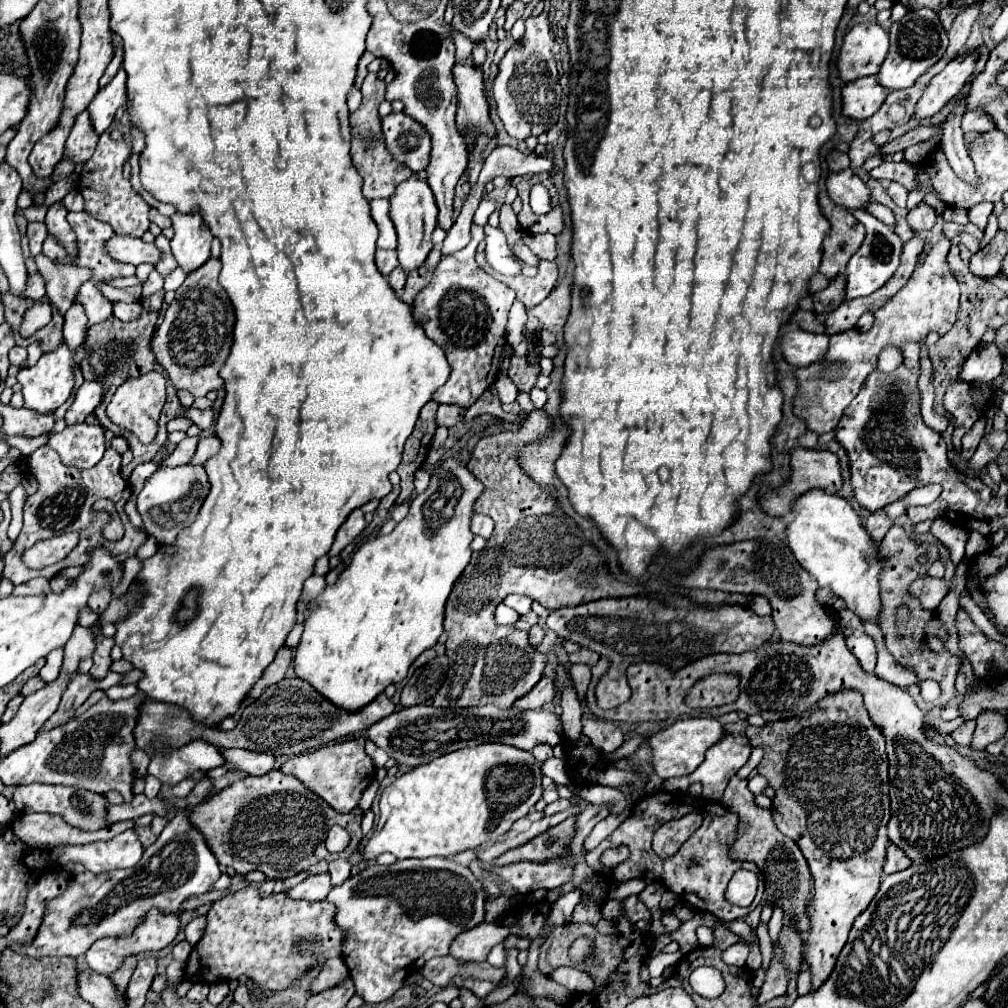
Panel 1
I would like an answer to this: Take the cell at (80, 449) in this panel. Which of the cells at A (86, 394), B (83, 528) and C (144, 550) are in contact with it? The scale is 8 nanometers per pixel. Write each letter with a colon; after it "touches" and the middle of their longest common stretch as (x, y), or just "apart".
A: touches (76, 423)
B: touches (72, 466)
C: apart

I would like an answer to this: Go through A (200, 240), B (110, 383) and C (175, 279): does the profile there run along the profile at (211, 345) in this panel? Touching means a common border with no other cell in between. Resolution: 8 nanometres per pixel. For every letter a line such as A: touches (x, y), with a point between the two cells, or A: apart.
A: touches (199, 268)
B: touches (151, 348)
C: touches (182, 283)

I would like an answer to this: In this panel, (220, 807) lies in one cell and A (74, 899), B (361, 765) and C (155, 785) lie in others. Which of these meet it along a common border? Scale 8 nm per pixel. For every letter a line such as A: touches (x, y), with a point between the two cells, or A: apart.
A: touches (203, 837)
B: touches (316, 793)
C: apart

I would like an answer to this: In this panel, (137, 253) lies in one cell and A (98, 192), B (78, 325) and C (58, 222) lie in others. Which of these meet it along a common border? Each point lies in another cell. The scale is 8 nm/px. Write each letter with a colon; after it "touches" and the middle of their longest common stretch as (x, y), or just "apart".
A: touches (128, 235)
B: apart
C: apart

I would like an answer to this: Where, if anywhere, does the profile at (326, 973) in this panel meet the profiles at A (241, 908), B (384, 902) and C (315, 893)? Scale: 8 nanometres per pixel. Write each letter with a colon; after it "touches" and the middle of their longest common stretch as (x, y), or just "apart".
A: touches (329, 957)
B: touches (345, 965)
C: apart

